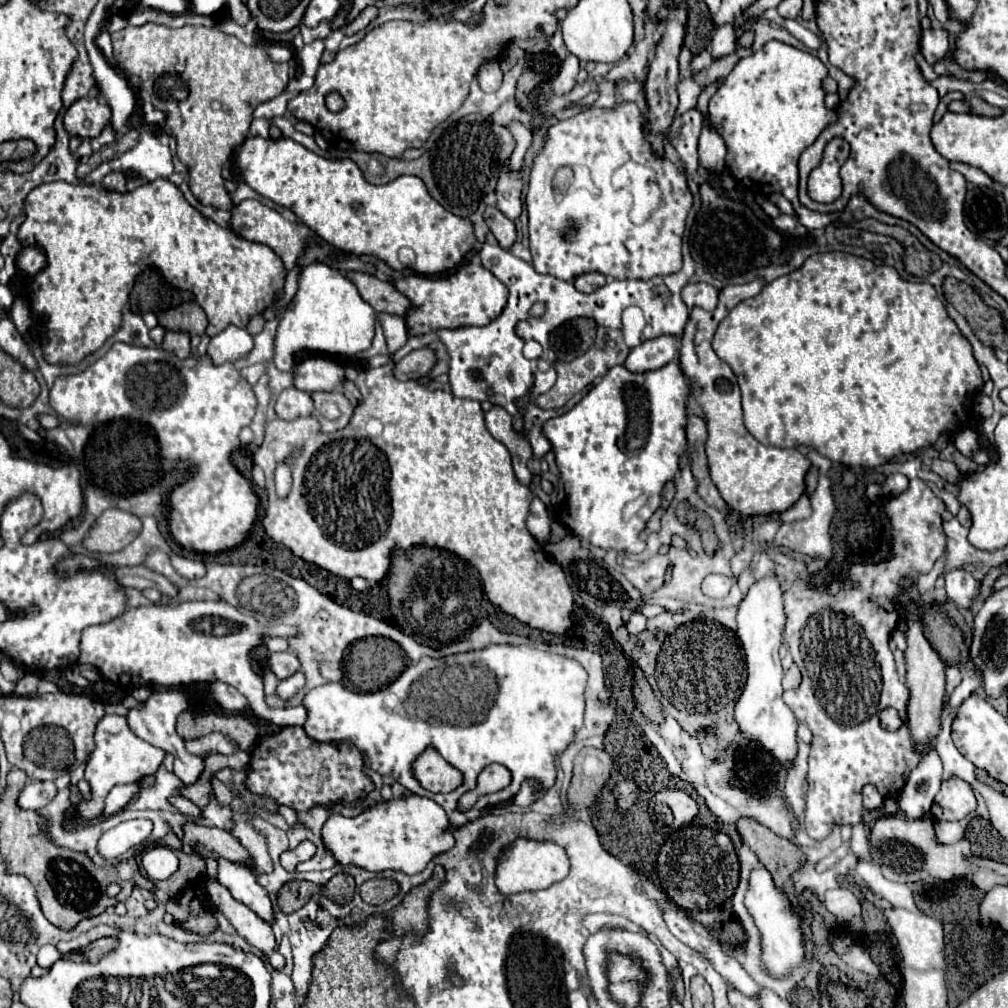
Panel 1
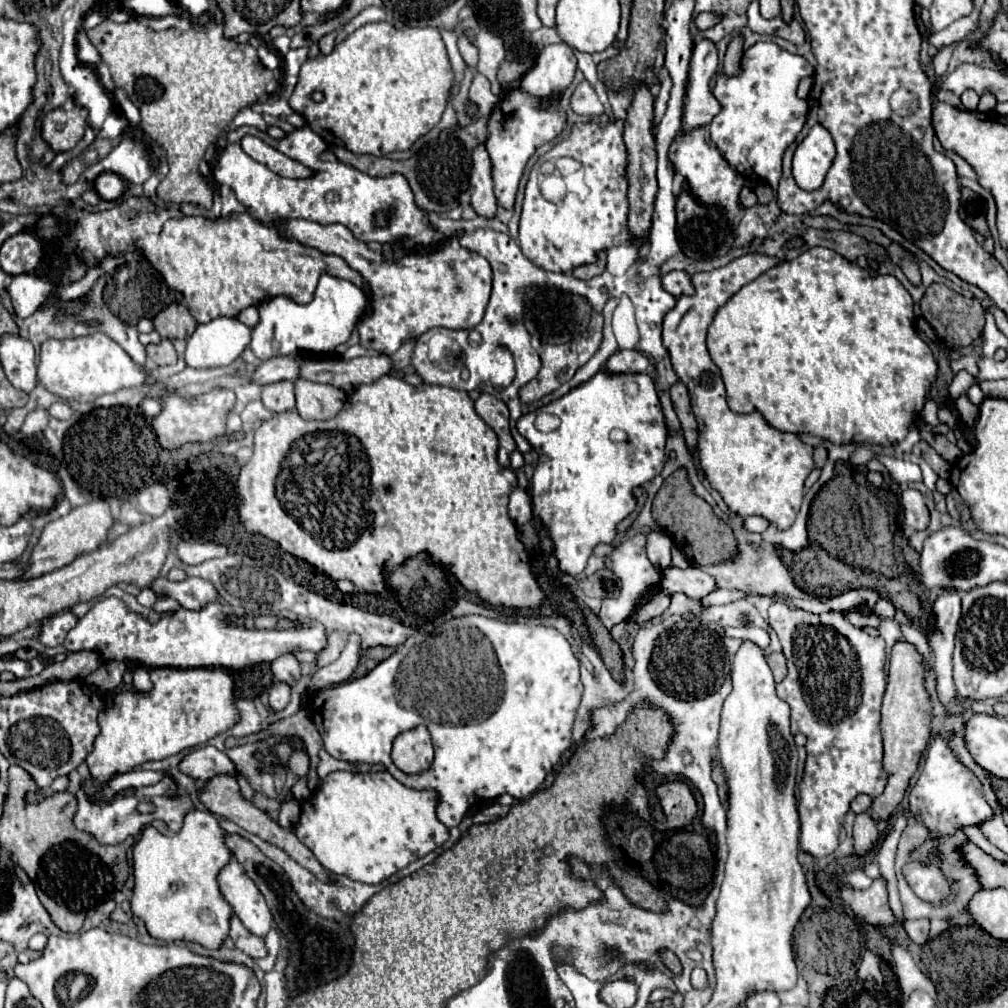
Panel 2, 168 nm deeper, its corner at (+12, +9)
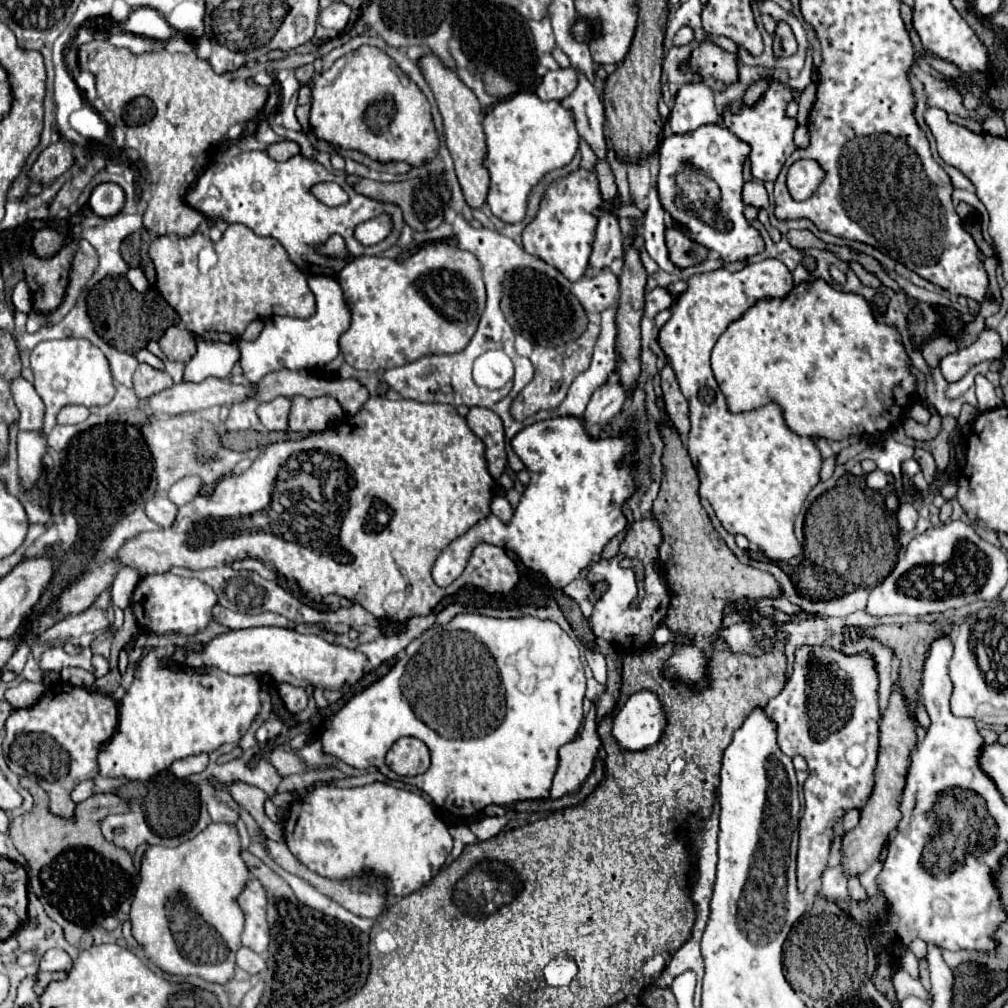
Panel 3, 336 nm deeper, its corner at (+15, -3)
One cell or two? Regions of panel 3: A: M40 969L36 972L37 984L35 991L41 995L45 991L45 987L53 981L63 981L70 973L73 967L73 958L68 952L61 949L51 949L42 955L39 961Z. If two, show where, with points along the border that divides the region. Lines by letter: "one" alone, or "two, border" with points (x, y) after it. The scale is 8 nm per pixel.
A: two, border (39, 971), (64, 971), (66, 973)

